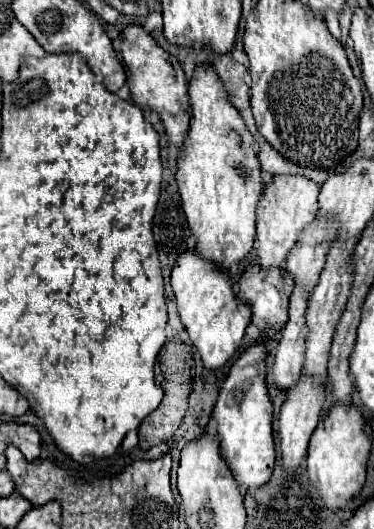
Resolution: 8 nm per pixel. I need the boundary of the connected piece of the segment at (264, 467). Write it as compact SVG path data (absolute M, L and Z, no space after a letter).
M264 339L246 349L246 353L238 357L226 381L220 387L212 413L218 429L216 437L220 443L220 455L224 457L240 489L262 487L270 479L276 461L274 437L272 437L272 403L264 381L266 377L264 359L266 359Z

